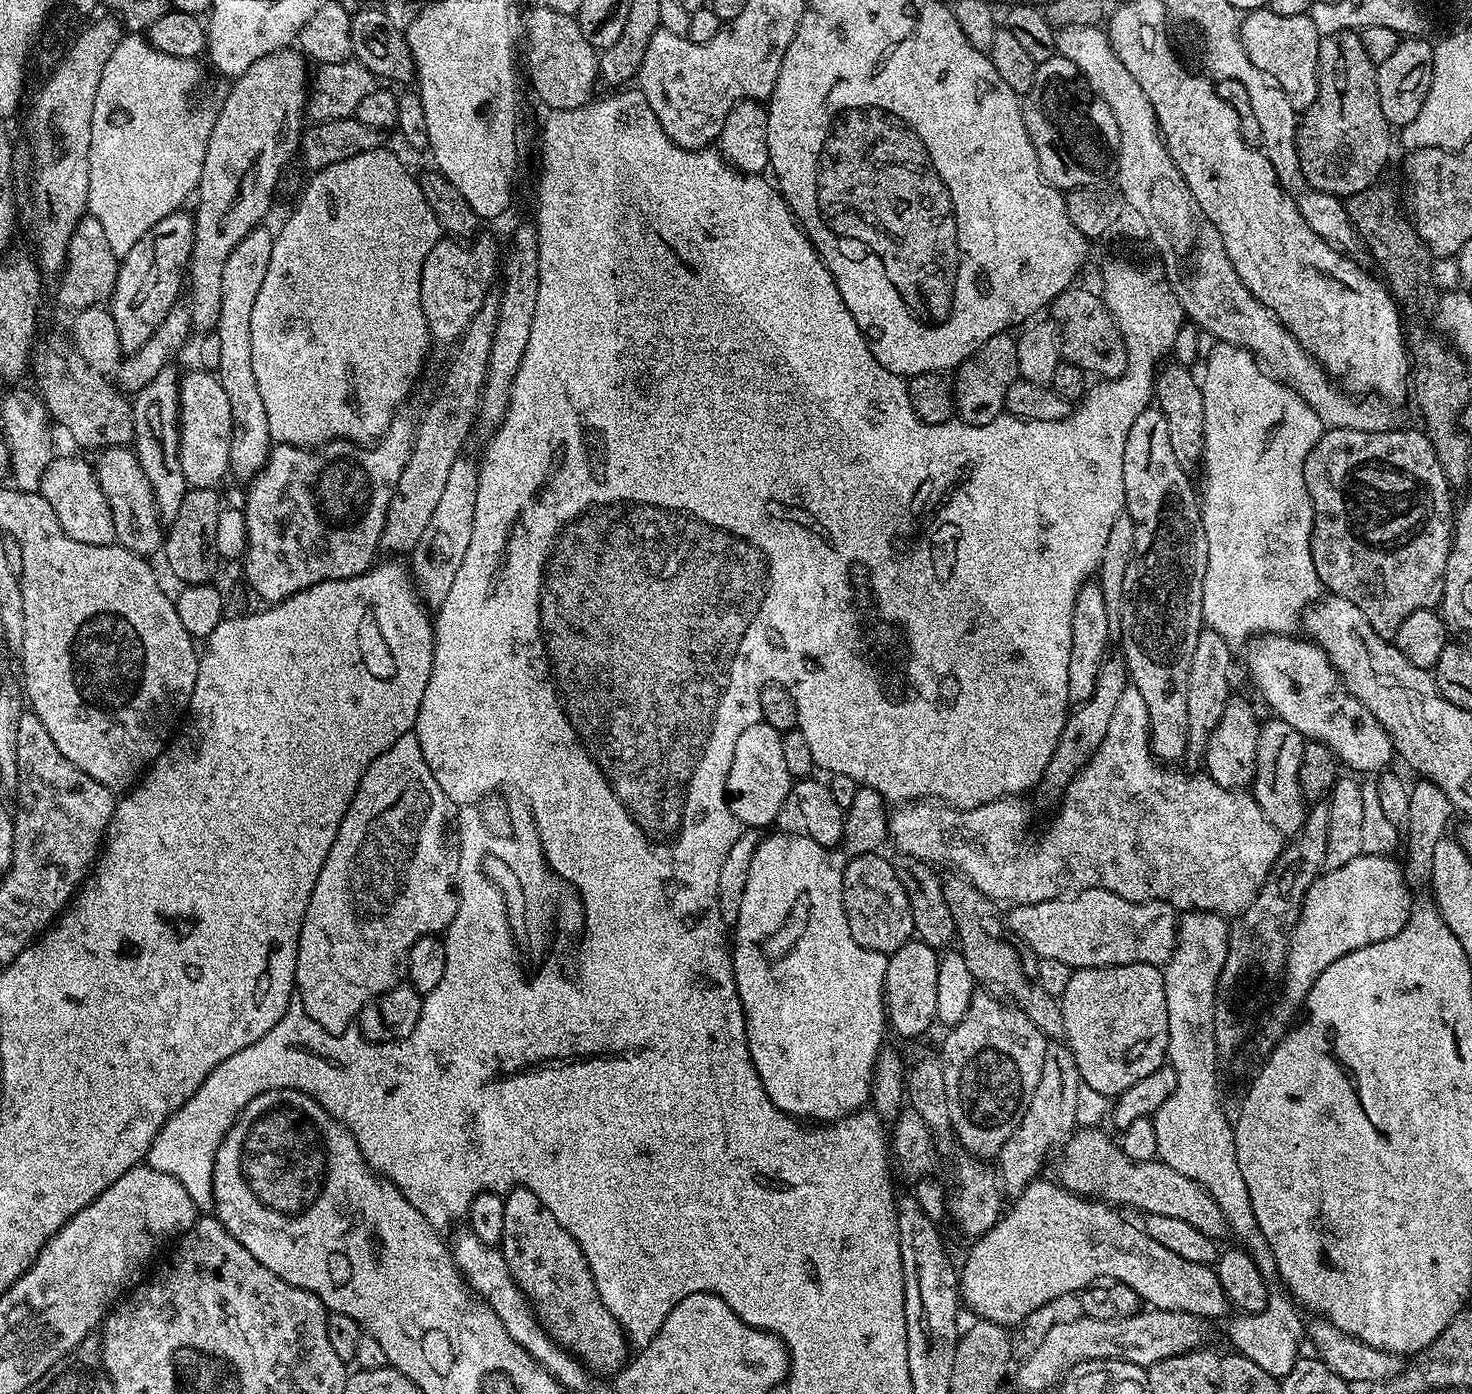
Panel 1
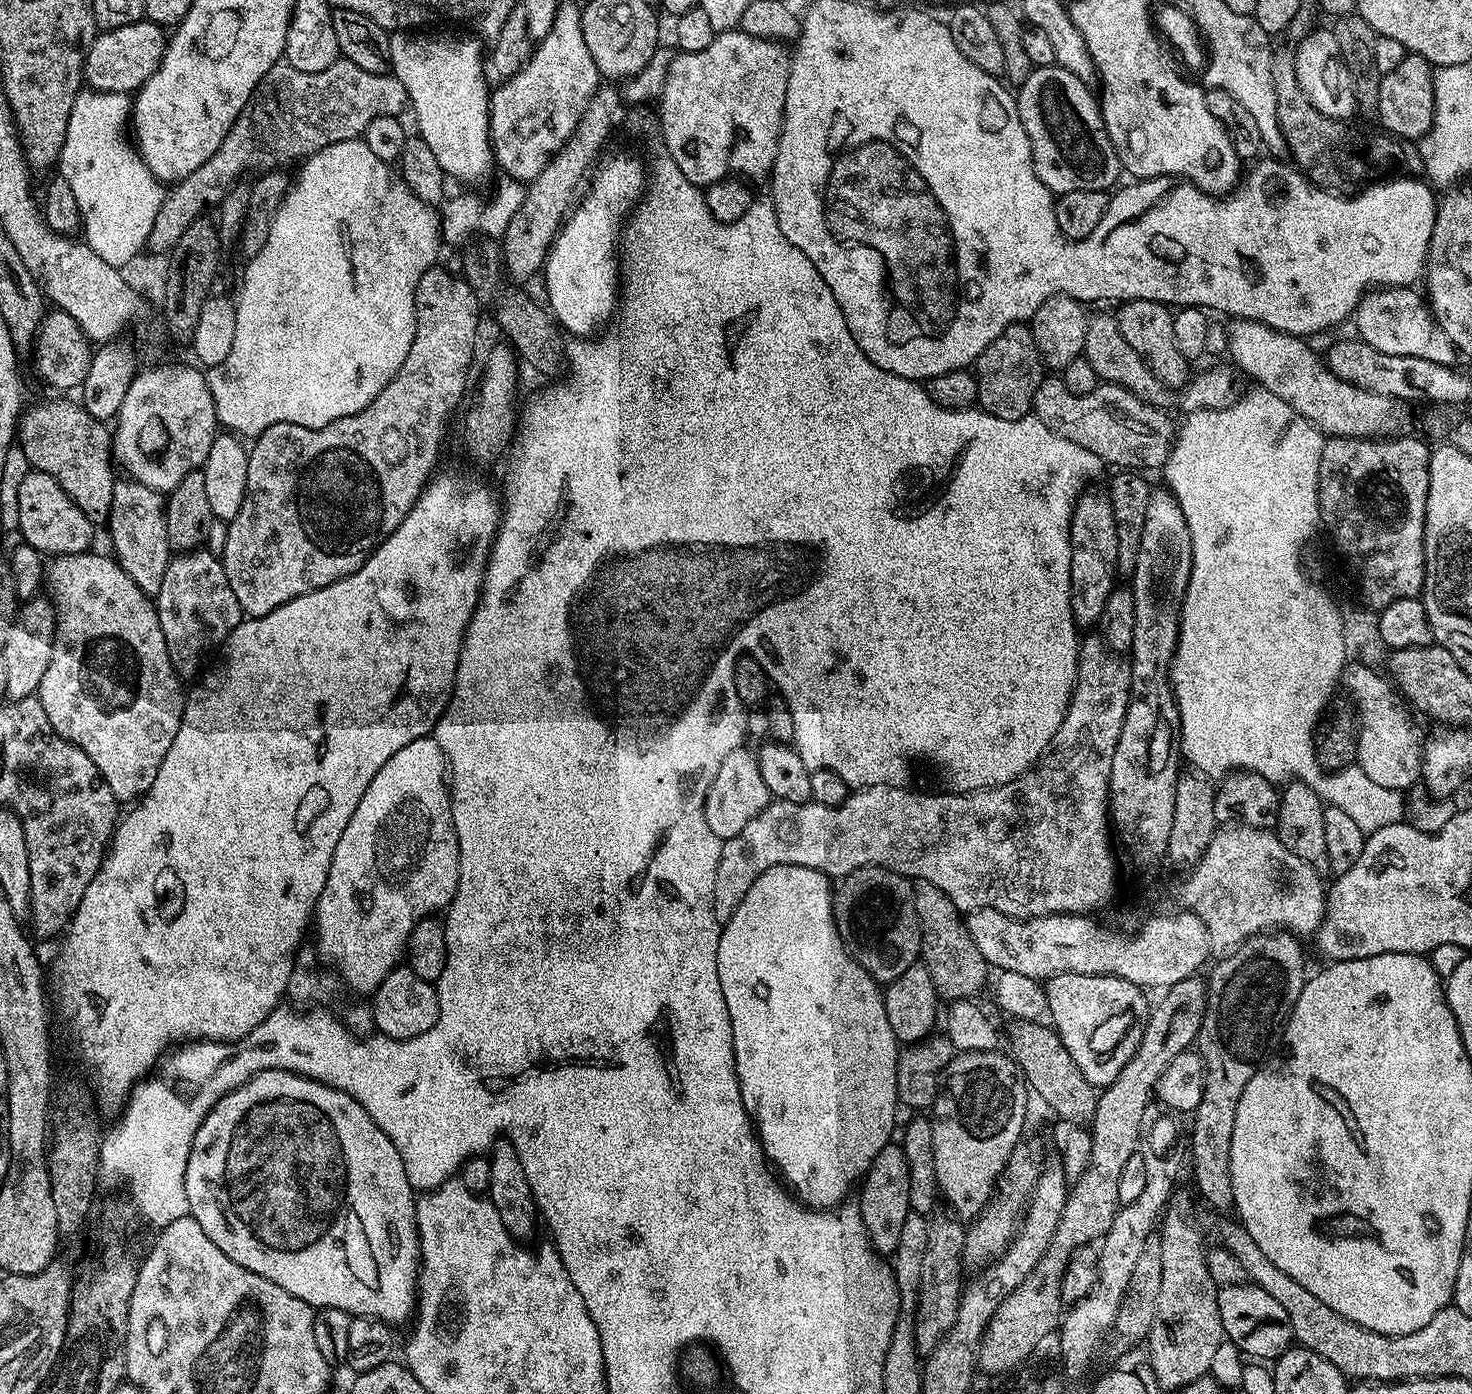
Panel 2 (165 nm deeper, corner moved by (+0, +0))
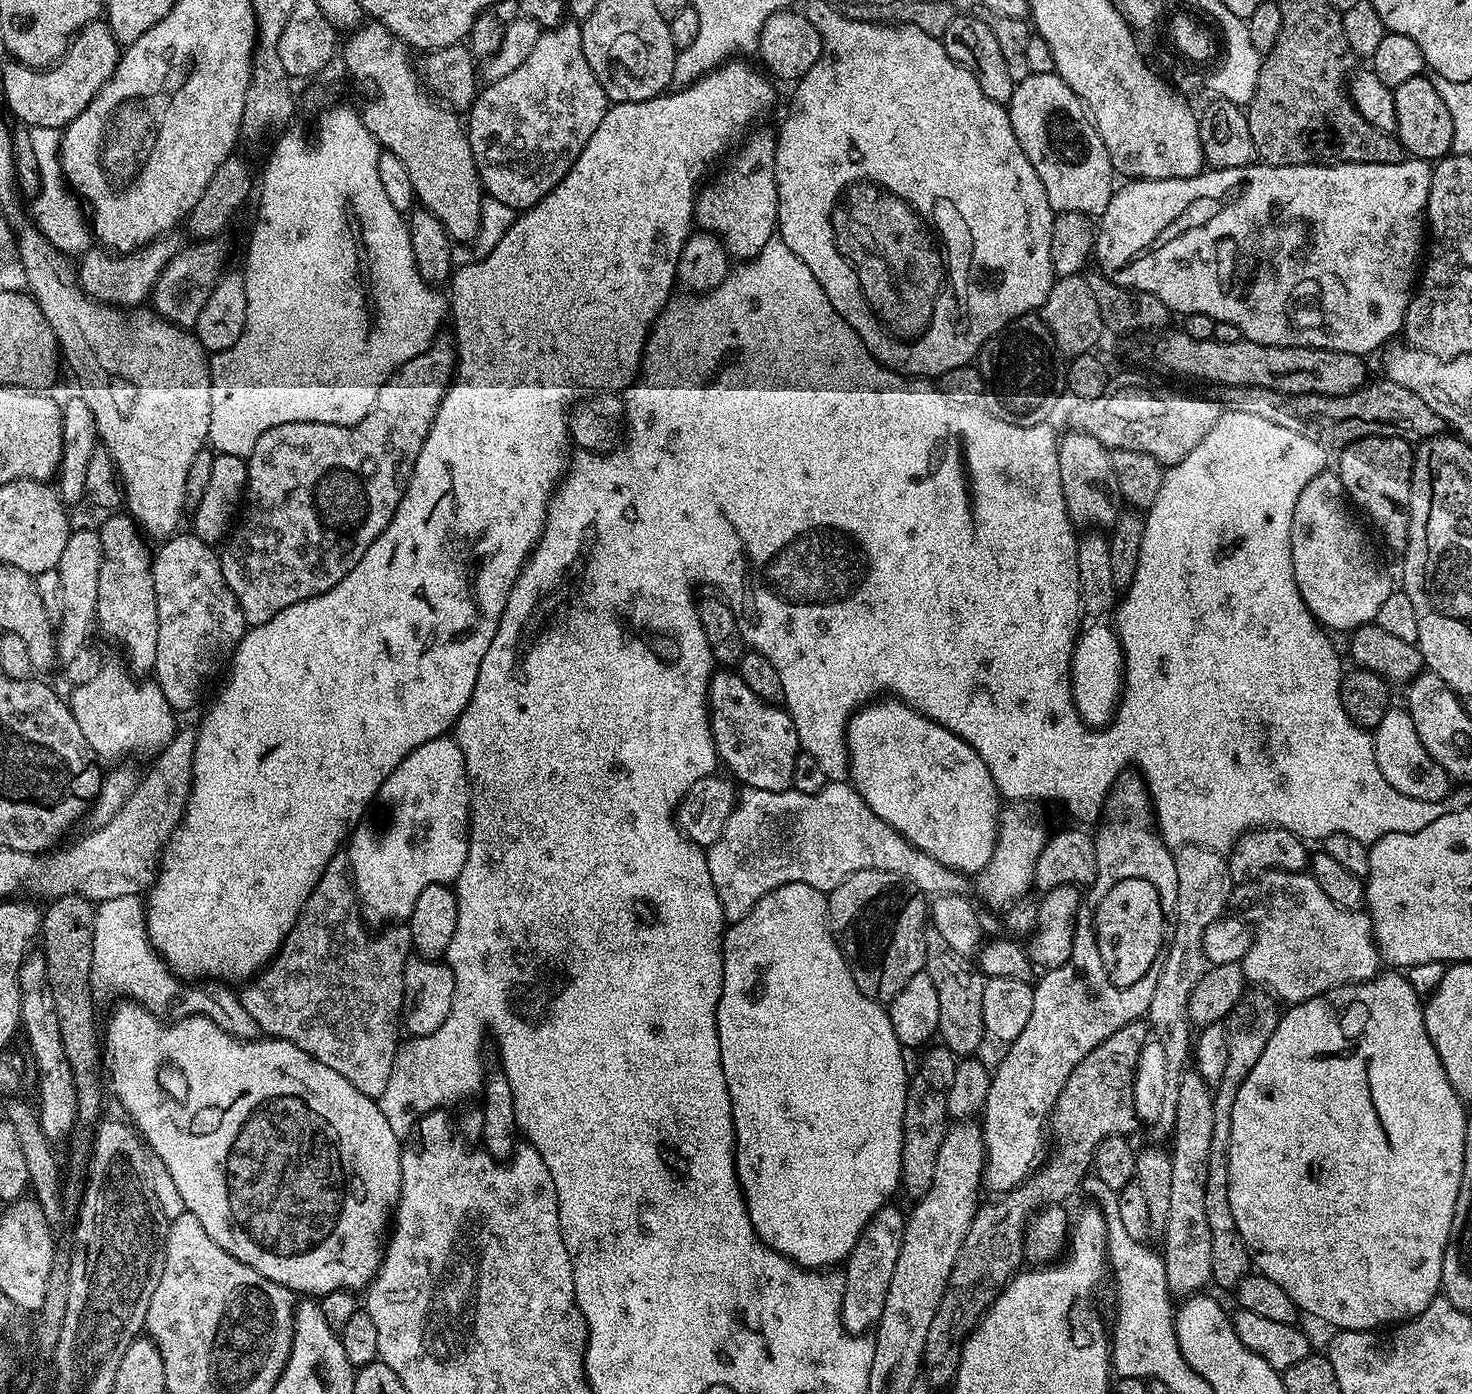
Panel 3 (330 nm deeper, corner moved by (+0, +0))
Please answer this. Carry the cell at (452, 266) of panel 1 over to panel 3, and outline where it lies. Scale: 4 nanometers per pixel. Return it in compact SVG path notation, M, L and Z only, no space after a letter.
M444 334L437 335L432 344L422 354L418 354L418 358L414 358L410 362L406 362L396 373L384 383L378 390L378 398L374 402L374 406L370 410L370 414L366 414L366 418L362 418L362 422L351 424L349 428L343 428L337 424L311 424L310 422L290 422L282 426L274 426L270 430L266 430L266 434L262 434L262 438L258 438L258 442L254 442L254 450L246 457L248 466L248 486L246 489L246 499L242 504L242 511L238 516L238 523L231 529L230 535L227 537L226 543L223 545L222 551L219 553L220 565L222 566L222 574L226 578L226 586L230 586L230 590L234 590L234 598L238 598L238 606L242 606L242 614L244 615L244 623L248 626L257 624L265 624L270 622L270 618L274 618L274 614L278 614L282 610L286 610L286 606L294 606L303 600L314 598L318 594L322 594L326 590L330 590L334 586L338 586L338 582L342 582L342 578L346 578L346 574L350 574L350 570L354 570L354 566L358 566L358 562L362 562L362 554L366 554L366 550L370 550L370 546L379 536L386 530L386 526L394 518L394 510L398 510L398 506L402 502L404 492L408 489L408 479L414 470L414 462L418 462L418 454L422 450L422 442L426 442L426 434L430 434L430 426L434 422L434 418L438 414L438 406L442 402L442 398L446 394L446 390L452 385L452 378L456 375L456 345L451 339L448 340Z

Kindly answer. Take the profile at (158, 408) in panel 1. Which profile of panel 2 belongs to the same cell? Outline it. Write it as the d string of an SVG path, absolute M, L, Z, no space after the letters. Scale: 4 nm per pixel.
M131 478L117 479L112 509L106 525L108 536L112 539L111 551L114 553L114 559L141 590L153 598L162 586L162 574L166 574L166 566L170 559L165 503L165 497L150 490L150 486L142 486Z

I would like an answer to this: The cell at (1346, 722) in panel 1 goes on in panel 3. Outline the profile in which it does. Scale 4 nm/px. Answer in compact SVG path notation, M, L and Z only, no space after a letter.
M1389 707L1387 714L1374 729L1374 754L1378 758L1378 770L1382 770L1382 778L1394 786L1394 790L1403 796L1419 800L1442 800L1449 795L1450 777L1446 770L1422 746L1422 738L1418 738L1418 730L1414 726L1414 718L1410 718L1407 707Z

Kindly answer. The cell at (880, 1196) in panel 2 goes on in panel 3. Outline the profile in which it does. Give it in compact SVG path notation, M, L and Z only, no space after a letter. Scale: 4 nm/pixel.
M885 1206L878 1210L878 1214L874 1214L843 1265L844 1297L840 1320L847 1332L864 1334L875 1329L880 1321L882 1306L886 1306L886 1290L890 1290L890 1278L894 1278L894 1262L898 1262L898 1250L902 1250L906 1223L905 1213L892 1207Z

